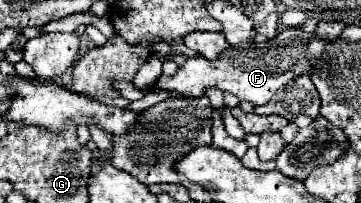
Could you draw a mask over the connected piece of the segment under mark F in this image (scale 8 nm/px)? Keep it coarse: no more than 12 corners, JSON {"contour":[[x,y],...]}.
{"contour":[[282,30],[188,58],[150,92],[200,98],[208,88],[264,106],[312,74],[328,42]]}

